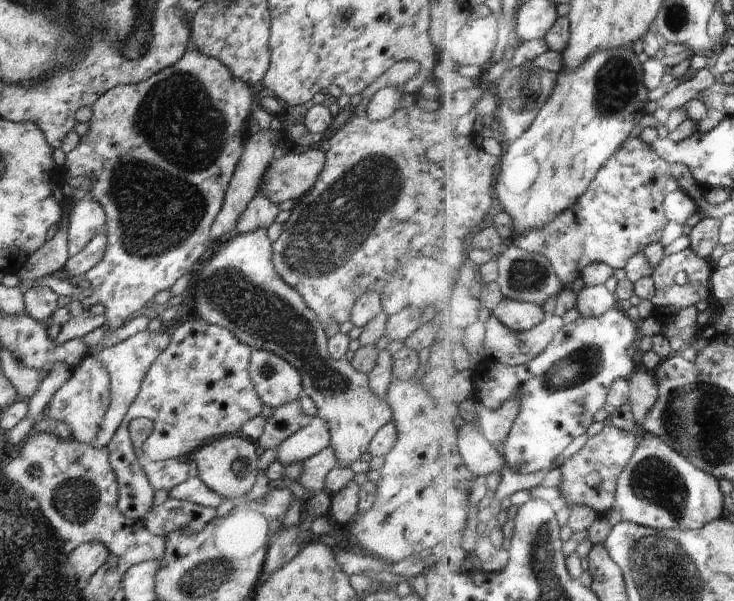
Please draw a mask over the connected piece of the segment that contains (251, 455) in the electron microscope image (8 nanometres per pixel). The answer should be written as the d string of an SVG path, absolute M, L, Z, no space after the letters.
M240 434L223 436L210 440L196 449L188 460L196 462L199 477L210 489L223 499L240 500L257 481L259 473L259 455L261 449L250 439Z

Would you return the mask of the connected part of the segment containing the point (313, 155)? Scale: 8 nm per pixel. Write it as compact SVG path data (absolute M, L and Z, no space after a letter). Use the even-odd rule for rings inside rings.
M320 147L303 154L276 155L262 175L259 192L277 205L286 200L296 201L312 188L325 162L325 153Z

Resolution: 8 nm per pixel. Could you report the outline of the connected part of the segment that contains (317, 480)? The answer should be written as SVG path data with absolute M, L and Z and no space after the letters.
M328 446L303 462L298 482L304 486L306 497L320 491L326 491L326 475L337 466L334 453L333 448Z

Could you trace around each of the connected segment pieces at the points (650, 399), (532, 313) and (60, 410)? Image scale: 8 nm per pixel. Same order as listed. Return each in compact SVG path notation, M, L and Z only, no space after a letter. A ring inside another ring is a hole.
M648 370L636 372L636 378L632 378L632 408L640 426L648 418L650 410L656 406L658 398L660 398L660 388L656 376Z
M506 298L498 306L496 316L502 322L506 322L506 326L510 326L512 330L532 330L532 328L540 326L545 321L546 313L540 305Z
M89 352L81 363L72 368L71 377L58 389L48 404L49 415L67 422L72 429L73 438L81 443L96 446L95 440L101 424L104 422L110 400L110 379L96 352Z

